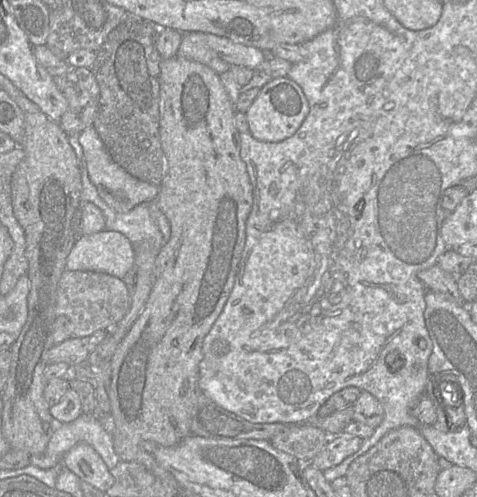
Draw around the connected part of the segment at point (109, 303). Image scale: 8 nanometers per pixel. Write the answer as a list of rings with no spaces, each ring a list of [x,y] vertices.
[[[64,271],[56,290],[55,317],[66,316],[73,325],[74,337],[84,337],[98,330],[111,330],[126,315],[131,305],[122,279],[101,272]]]

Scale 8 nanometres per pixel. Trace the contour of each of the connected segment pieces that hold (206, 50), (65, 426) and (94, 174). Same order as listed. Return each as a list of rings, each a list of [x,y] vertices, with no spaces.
[[[191,34],[183,35],[176,56],[206,65],[218,75],[230,68],[230,65],[224,62],[215,51],[199,41],[199,37]]]
[[[83,413],[71,422],[55,424],[45,452],[30,456],[30,464],[42,469],[51,469],[62,460],[63,455],[74,445],[86,442],[101,456],[109,469],[121,460],[115,452],[113,436],[94,413]]]
[[[92,126],[80,132],[78,140],[83,149],[83,156],[90,181],[96,187],[101,199],[111,209],[118,213],[125,213],[141,203],[154,203],[153,201],[159,193],[159,185],[141,181],[131,176],[116,164]]]

